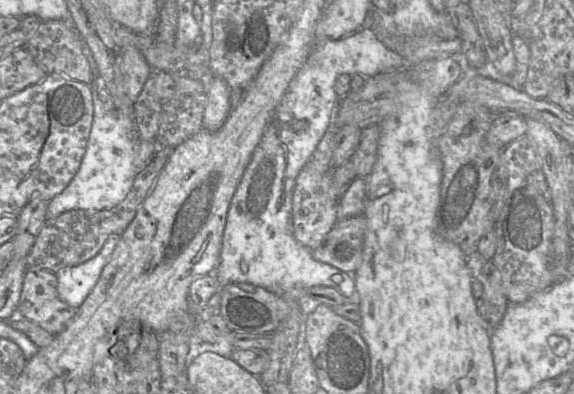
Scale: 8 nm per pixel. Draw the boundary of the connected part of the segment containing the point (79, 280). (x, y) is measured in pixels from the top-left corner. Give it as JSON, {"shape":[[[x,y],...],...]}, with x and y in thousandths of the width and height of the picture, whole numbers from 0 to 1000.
{"shape":[[[195,594],[164,652],[138,673],[110,680],[98,693],[99,739],[106,761],[131,784],[141,777],[171,716],[207,604],[206,594]]]}

